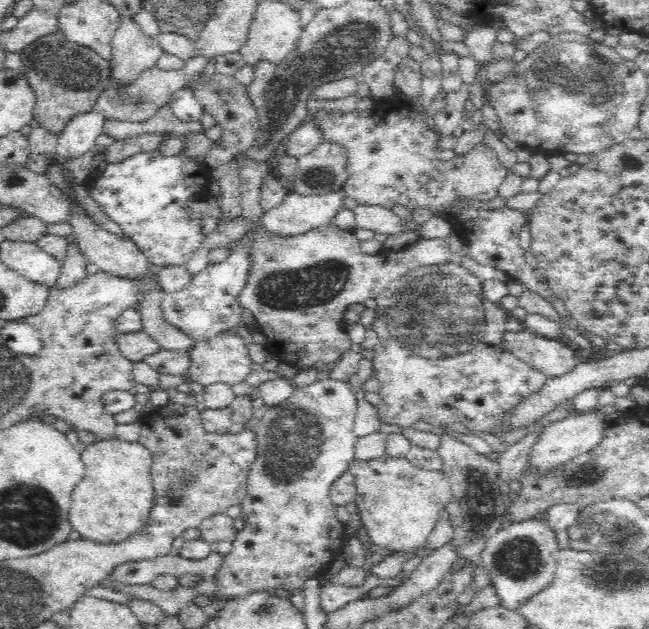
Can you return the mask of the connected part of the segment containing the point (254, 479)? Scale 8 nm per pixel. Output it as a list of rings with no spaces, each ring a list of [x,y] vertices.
[[[325,379],[323,381],[317,380],[314,383],[305,387],[298,387],[294,394],[286,402],[269,408],[260,422],[255,427],[255,433],[258,440],[258,459],[250,467],[247,477],[247,494],[242,498],[239,505],[242,507],[241,517],[244,519],[244,529],[238,531],[231,541],[230,552],[221,556],[218,570],[212,576],[215,585],[215,590],[211,592],[208,597],[212,600],[227,600],[242,599],[257,591],[272,592],[274,589],[284,589],[288,591],[303,590],[306,580],[310,578],[318,578],[323,571],[324,566],[332,562],[334,558],[338,558],[341,554],[342,547],[346,542],[345,526],[338,516],[336,516],[336,508],[330,497],[330,492],[334,482],[349,471],[350,464],[355,460],[355,447],[359,440],[353,433],[354,417],[356,415],[357,400],[352,393],[346,381],[339,381],[336,379]]]

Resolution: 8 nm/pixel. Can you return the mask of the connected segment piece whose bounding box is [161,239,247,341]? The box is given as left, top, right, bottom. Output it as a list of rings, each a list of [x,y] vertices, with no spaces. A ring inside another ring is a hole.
[[[243,239],[224,262],[207,265],[192,275],[182,290],[165,294],[161,304],[165,319],[180,327],[195,341],[213,339],[234,326],[241,325],[240,314],[243,310],[236,298],[246,279],[247,254],[243,254],[242,241]]]

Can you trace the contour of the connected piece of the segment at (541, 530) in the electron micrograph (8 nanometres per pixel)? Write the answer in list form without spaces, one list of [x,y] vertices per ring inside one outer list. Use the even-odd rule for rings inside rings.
[[[533,517],[498,529],[486,539],[478,560],[487,569],[491,583],[507,609],[512,610],[516,603],[542,590],[554,579],[563,552],[554,531],[545,520]]]

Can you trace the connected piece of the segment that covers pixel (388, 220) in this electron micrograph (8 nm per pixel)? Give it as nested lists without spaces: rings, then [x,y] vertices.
[[[359,204],[355,209],[358,224],[374,233],[400,236],[414,233],[420,236],[422,224],[412,220],[402,220],[402,216],[392,213],[392,209],[376,204]]]

